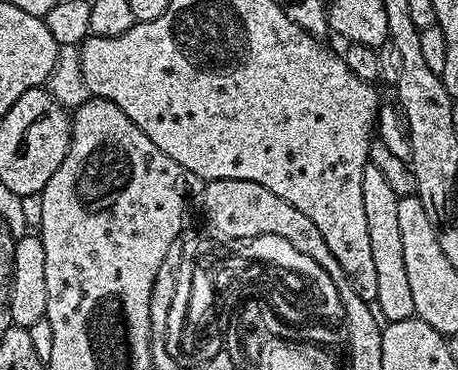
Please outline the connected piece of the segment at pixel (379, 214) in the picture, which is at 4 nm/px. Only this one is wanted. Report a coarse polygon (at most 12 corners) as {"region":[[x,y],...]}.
{"region":[[371,164],[362,204],[386,323],[415,315],[398,195]]}

